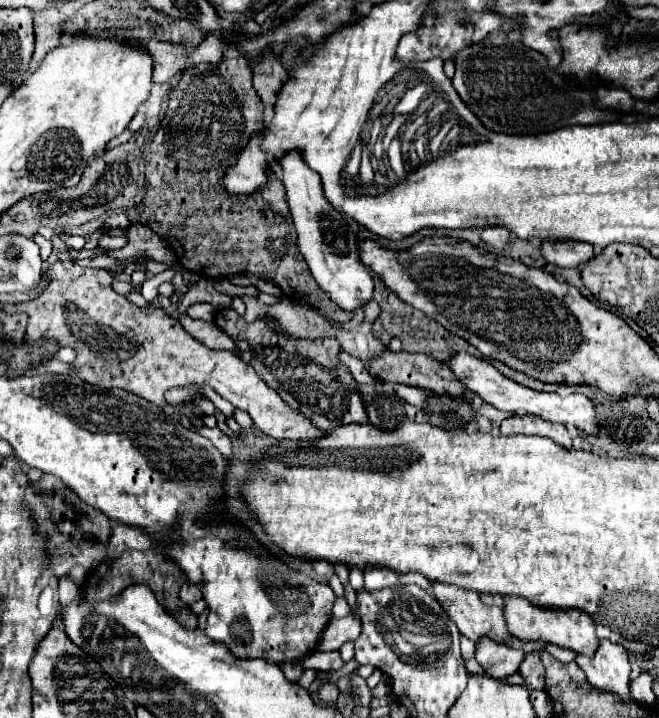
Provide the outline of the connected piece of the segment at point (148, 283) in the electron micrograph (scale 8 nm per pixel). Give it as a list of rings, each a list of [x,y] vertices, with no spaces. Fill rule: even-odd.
[[[177,265],[165,269],[163,273],[159,273],[159,275],[155,275],[155,277],[145,279],[143,285],[141,285],[141,295],[143,295],[147,301],[153,301],[153,299],[157,297],[157,287],[159,287],[161,283],[165,283],[165,281],[171,281],[175,273],[179,273],[179,267],[177,267]]]

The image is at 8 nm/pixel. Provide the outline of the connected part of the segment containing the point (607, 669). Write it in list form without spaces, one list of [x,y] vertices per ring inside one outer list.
[[[601,641],[593,657],[577,655],[575,663],[585,671],[587,681],[599,693],[611,693],[617,701],[631,701],[629,675],[631,663],[623,645]]]

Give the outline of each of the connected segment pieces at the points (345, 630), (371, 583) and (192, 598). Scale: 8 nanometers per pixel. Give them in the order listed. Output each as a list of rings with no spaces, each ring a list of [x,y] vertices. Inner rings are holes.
[[[349,615],[343,619],[333,617],[329,625],[325,627],[325,633],[321,637],[321,645],[317,649],[321,651],[337,651],[343,643],[355,641],[361,635],[361,619],[357,615]]]
[[[369,569],[369,573],[365,573],[367,591],[379,591],[379,589],[397,587],[397,585],[401,585],[401,577],[391,569]]]
[[[187,581],[187,583],[181,587],[179,597],[181,597],[181,601],[185,601],[185,605],[191,605],[191,603],[195,603],[195,601],[201,599],[201,589],[197,589],[197,585],[193,585],[193,583]]]

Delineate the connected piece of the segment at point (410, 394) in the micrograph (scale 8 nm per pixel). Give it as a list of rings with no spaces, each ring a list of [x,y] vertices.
[[[395,385],[395,393],[405,399],[407,403],[415,405],[417,409],[427,409],[427,399],[429,393],[423,391],[421,387],[413,387],[413,385]]]

